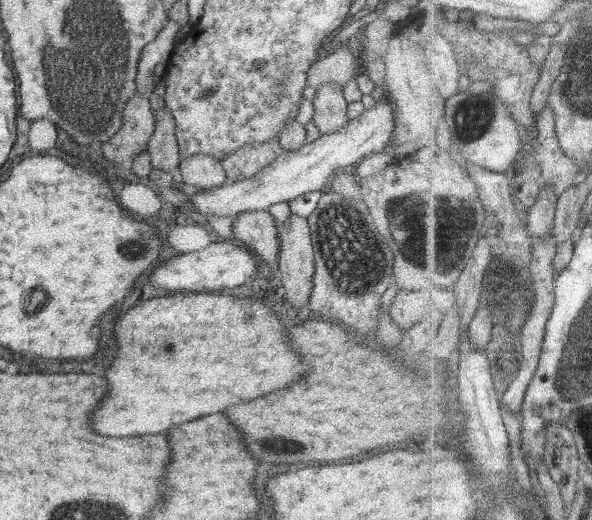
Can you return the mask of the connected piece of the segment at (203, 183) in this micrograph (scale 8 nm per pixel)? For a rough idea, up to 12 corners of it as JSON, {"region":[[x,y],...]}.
{"region":[[208,154],[182,159],[183,181],[217,188],[228,182],[223,162]]}

